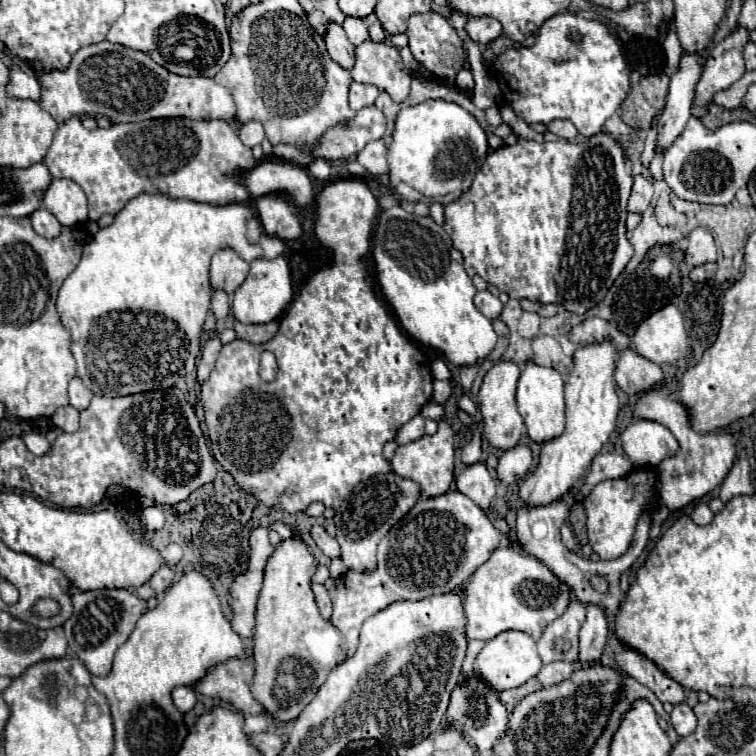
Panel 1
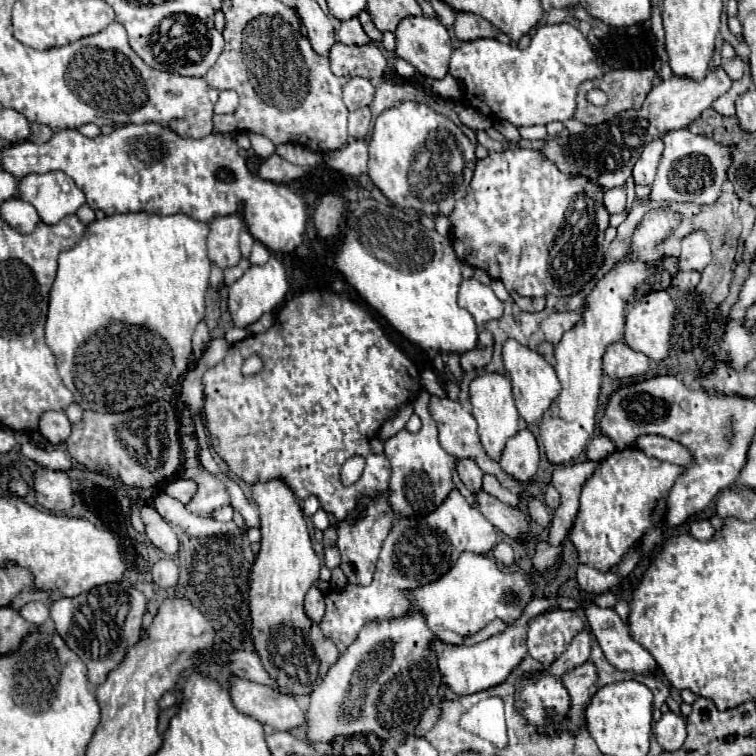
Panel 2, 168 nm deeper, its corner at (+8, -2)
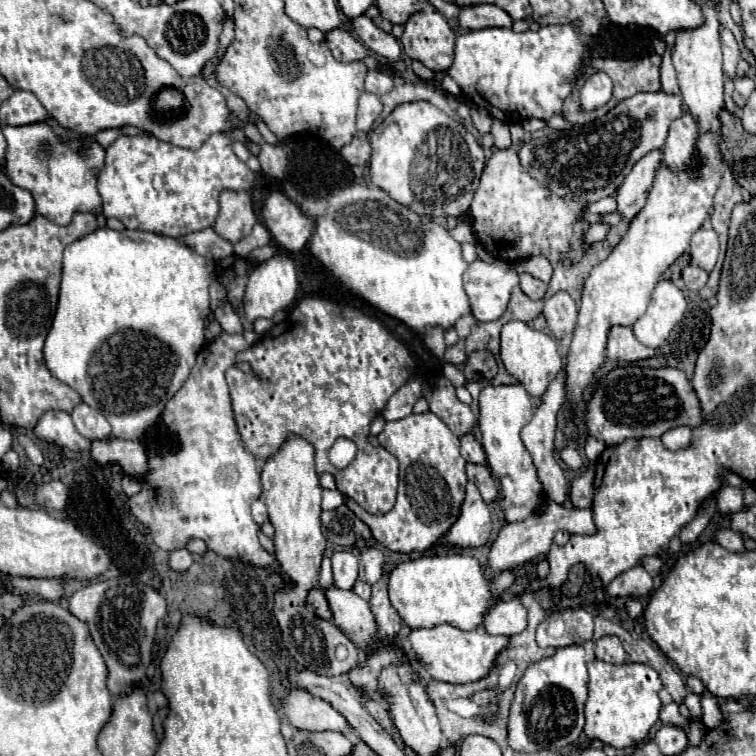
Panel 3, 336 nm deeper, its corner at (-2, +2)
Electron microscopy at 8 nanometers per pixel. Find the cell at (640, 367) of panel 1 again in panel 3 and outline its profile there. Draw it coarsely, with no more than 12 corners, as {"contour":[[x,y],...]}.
{"contour":[[612,327],[606,355],[616,363],[654,357],[630,327]]}

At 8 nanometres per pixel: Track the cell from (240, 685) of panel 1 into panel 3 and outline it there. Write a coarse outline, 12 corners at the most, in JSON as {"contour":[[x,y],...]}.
{"contour":[[308,691],[280,701],[286,719],[304,731],[350,733],[346,719]]}

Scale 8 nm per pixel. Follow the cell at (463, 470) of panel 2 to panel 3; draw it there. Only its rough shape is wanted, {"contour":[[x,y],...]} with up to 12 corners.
{"contour":[[474,435],[460,437],[460,453],[468,463],[486,465],[486,455]]}

